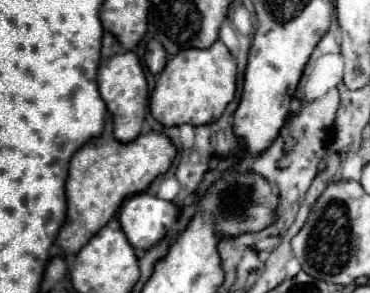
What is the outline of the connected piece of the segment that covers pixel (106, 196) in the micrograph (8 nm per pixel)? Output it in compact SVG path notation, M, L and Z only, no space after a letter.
M107 120L105 132L81 146L71 158L67 178L67 220L57 236L57 246L63 250L63 254L79 252L89 242L89 238L115 216L127 196L143 192L157 176L169 170L175 154L177 146L171 142L171 138L153 130L139 134L127 144L115 140L111 122Z

